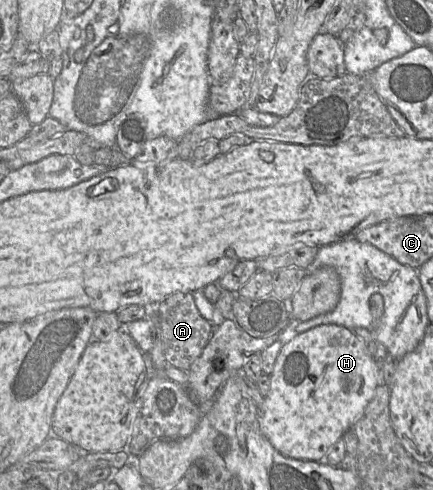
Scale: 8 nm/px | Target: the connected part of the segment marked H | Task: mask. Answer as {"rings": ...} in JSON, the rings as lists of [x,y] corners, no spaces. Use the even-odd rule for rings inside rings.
{"rings":[[[325,324],[288,337],[276,359],[271,374],[270,392],[259,409],[259,423],[264,436],[286,457],[325,462],[330,448],[361,418],[376,388],[381,384],[381,370],[363,341],[352,329]]]}

